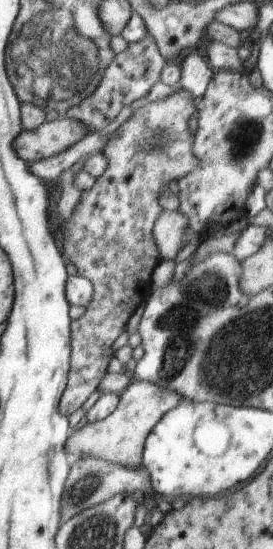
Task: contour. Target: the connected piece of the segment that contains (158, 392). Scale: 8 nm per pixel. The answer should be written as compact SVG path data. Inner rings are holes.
M132 381L120 393L117 408L99 422L87 422L84 427L75 428L65 448L74 459L95 458L95 460L107 460L107 462L113 462L119 466L131 466L131 468L144 466L143 449L150 430L154 429L168 410L175 408L182 401L181 396L173 390L165 390L149 382Z

